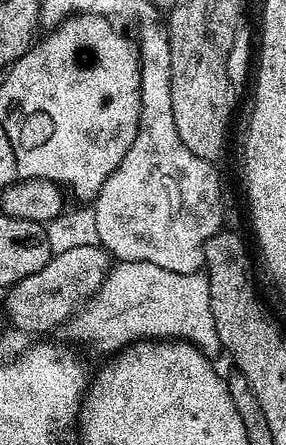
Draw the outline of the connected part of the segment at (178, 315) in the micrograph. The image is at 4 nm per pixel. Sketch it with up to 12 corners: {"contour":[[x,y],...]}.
{"contour":[[117,261],[66,324],[113,354],[181,338],[223,346],[207,273]]}

